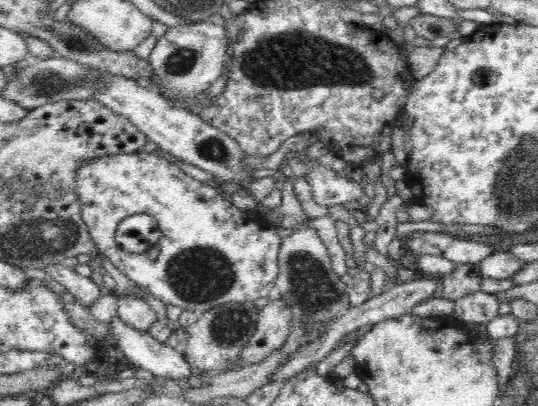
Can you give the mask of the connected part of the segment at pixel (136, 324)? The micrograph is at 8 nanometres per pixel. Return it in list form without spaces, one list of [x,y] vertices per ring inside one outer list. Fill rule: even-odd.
[[[135,294],[120,295],[117,301],[118,318],[137,331],[147,335],[147,329],[157,321],[157,314],[142,298]]]

